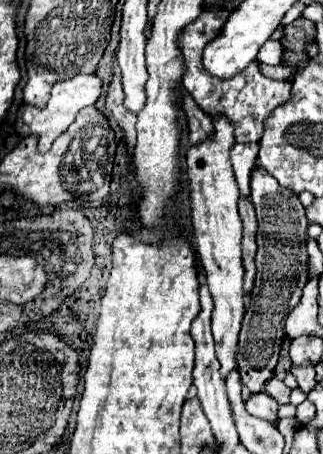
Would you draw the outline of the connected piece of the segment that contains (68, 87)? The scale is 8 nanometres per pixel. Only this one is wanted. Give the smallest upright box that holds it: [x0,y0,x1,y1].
[16,73,102,153]

